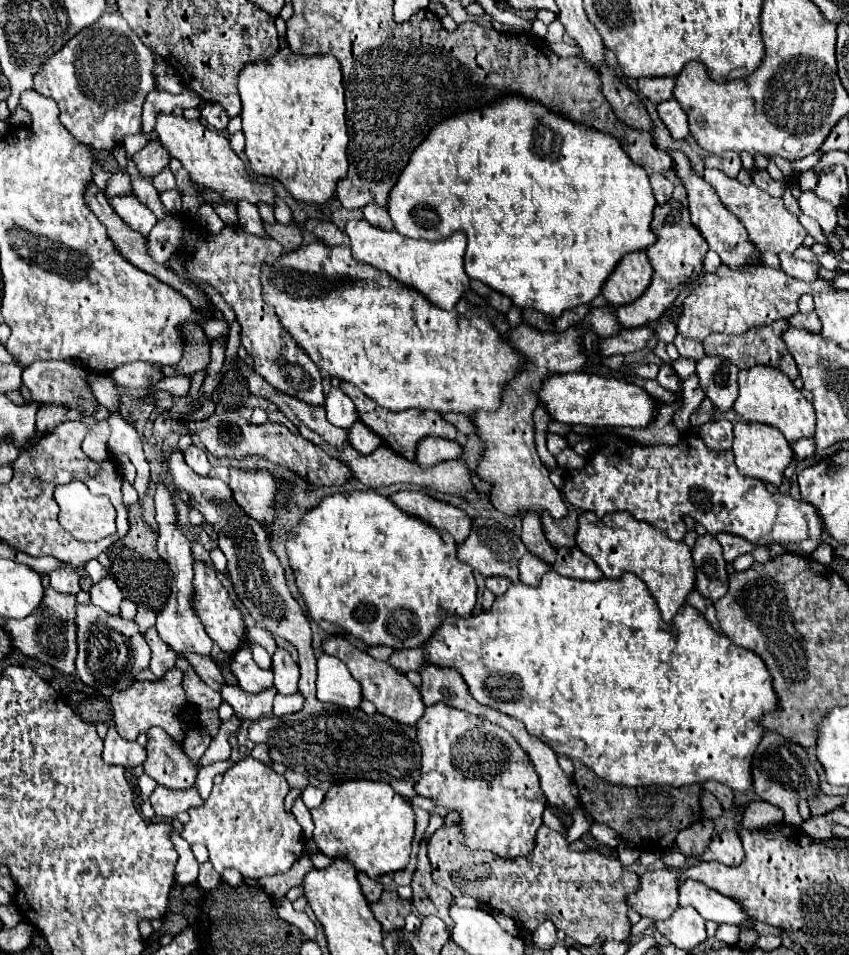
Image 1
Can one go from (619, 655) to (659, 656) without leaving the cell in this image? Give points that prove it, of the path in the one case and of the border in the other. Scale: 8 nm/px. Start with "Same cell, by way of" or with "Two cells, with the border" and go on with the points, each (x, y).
Same cell, by way of (632, 663), (651, 661)

